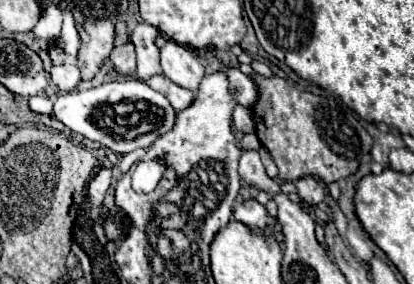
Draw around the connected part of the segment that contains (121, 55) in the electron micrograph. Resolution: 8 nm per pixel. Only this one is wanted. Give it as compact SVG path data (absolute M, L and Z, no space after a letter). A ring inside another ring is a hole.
M132 43L114 47L110 53L110 59L116 65L118 73L132 73L136 69L136 57L134 57L134 45Z

